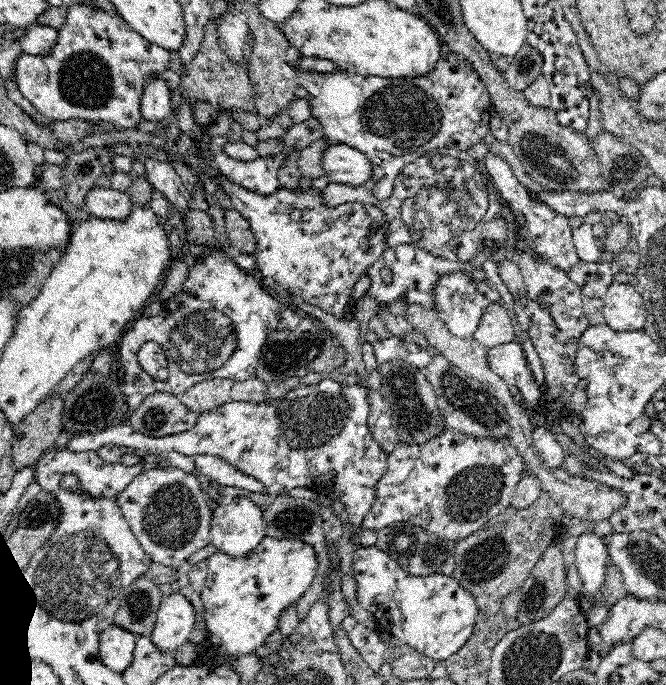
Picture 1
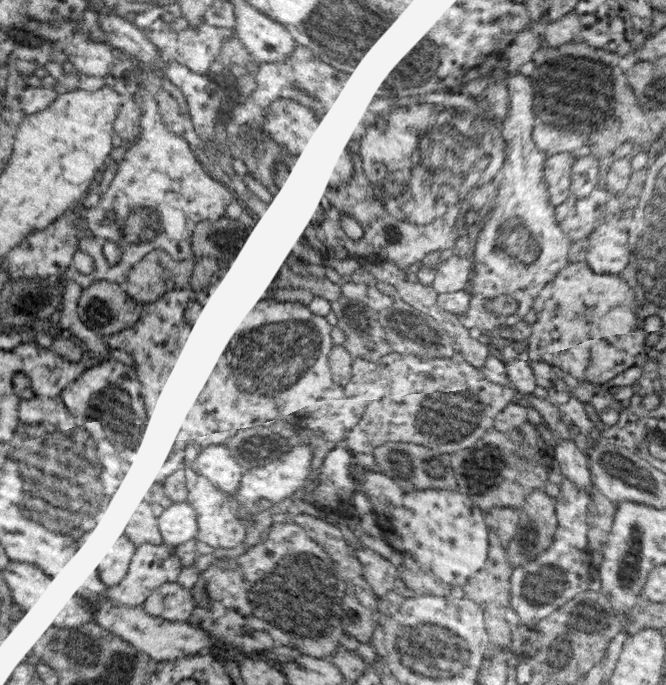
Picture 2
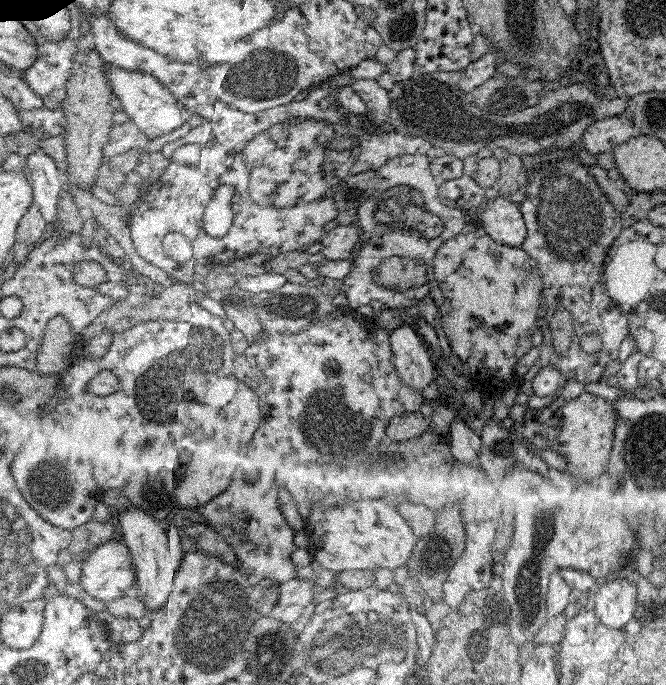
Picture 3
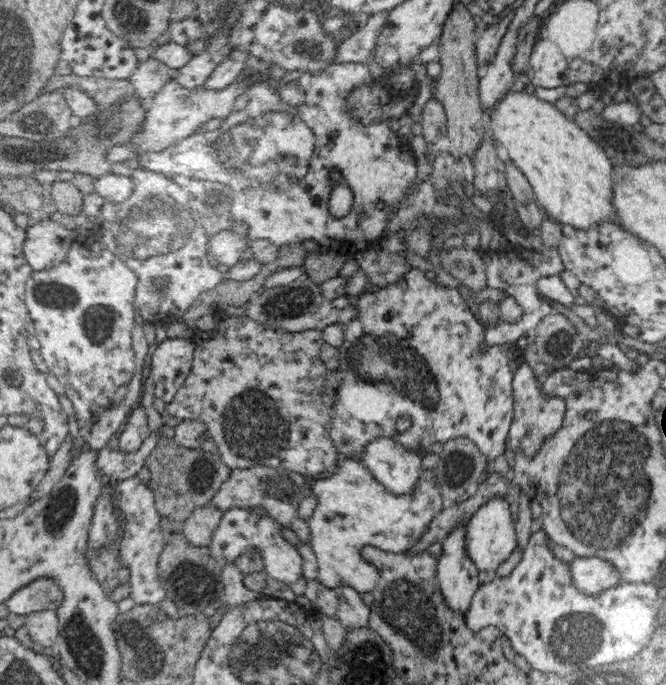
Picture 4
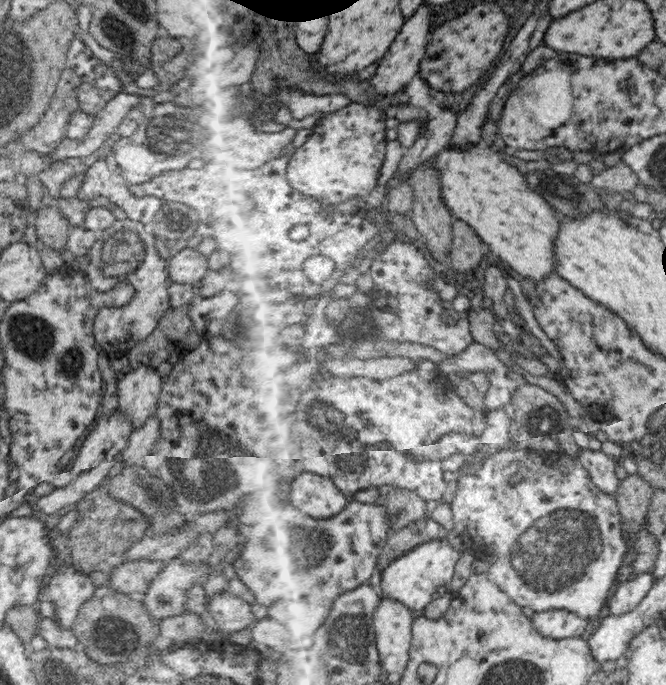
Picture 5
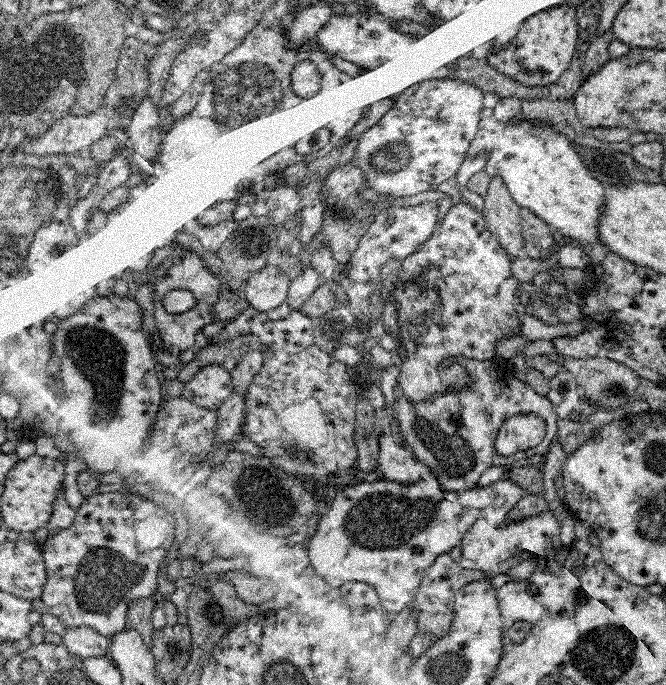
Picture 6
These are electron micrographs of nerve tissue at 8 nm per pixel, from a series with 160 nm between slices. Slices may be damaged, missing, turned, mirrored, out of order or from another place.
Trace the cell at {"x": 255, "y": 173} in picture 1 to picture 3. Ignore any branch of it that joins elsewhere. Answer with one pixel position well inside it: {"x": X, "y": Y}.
{"x": 125, "y": 135}

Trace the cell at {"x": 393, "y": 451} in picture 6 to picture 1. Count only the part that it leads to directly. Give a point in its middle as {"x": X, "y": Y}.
{"x": 244, "y": 594}

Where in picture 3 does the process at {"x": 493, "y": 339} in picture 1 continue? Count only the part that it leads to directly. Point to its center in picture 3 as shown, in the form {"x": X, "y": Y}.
{"x": 340, "y": 244}

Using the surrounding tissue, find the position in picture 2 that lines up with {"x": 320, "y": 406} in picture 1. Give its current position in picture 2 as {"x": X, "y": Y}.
{"x": 277, "y": 339}

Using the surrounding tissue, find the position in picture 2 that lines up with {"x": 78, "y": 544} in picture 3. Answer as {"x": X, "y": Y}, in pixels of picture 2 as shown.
{"x": 166, "y": 486}

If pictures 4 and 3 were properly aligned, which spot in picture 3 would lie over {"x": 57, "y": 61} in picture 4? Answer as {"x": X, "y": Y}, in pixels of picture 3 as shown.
{"x": 478, "y": 43}

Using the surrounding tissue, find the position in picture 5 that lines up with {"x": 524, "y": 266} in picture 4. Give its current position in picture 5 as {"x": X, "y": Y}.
{"x": 495, "y": 332}

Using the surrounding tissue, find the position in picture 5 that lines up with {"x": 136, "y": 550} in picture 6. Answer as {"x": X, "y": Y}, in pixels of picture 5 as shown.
{"x": 26, "y": 571}

